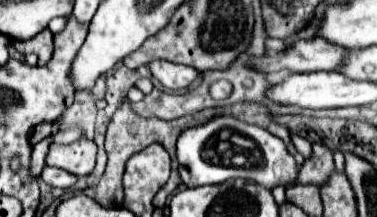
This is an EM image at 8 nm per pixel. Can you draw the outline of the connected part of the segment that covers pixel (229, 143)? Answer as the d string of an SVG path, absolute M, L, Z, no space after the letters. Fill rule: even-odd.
M215 117L205 125L181 133L177 141L177 159L181 179L187 187L217 185L241 177L247 181L255 181L261 187L275 189L279 185L295 185L299 175L295 157L287 151L287 145L279 137L263 127L255 127L233 117Z

